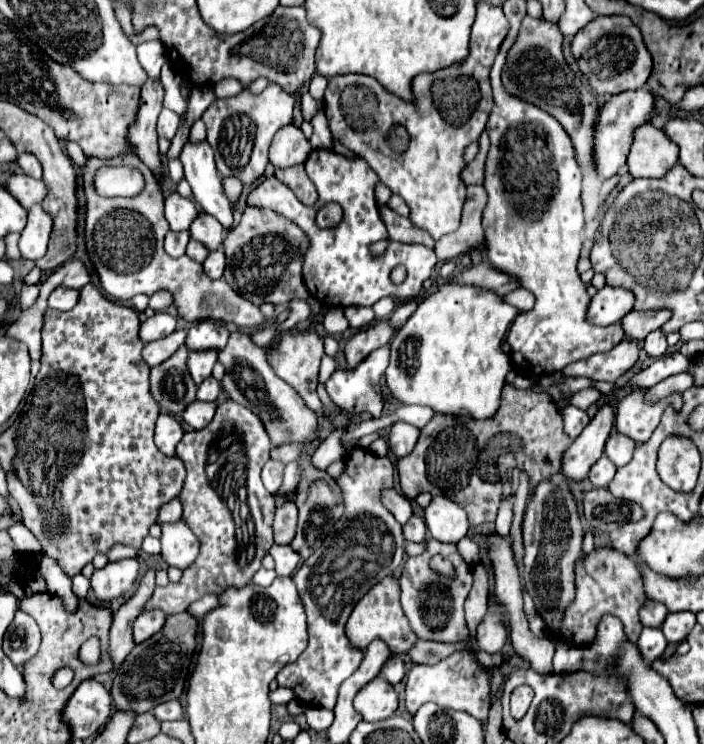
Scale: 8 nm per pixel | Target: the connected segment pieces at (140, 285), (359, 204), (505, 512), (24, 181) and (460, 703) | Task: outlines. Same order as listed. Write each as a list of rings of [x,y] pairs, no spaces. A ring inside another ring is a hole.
[[[124,155],[126,163],[118,163],[114,159],[98,159],[88,157],[88,165],[84,169],[84,191],[88,199],[86,211],[86,249],[96,267],[96,273],[102,281],[102,289],[116,301],[130,301],[138,293],[152,295],[160,289],[168,289],[174,295],[174,305],[186,321],[198,319],[214,319],[224,323],[234,323],[240,329],[260,329],[266,325],[266,317],[260,309],[248,299],[240,297],[232,291],[232,287],[224,281],[212,281],[202,271],[202,265],[194,263],[188,255],[178,259],[166,255],[164,237],[168,233],[168,221],[164,217],[164,195],[160,185],[154,183],[152,171],[134,155]],[[104,165],[130,165],[142,171],[146,187],[140,195],[134,197],[102,197],[94,191],[94,175]]]
[[[318,149],[312,151],[304,163],[305,170],[312,183],[318,189],[318,201],[312,207],[302,205],[296,195],[276,177],[266,177],[258,189],[250,193],[250,205],[266,207],[276,211],[278,215],[292,219],[304,235],[308,235],[310,247],[304,255],[304,283],[310,295],[326,307],[350,307],[350,305],[374,305],[382,297],[394,299],[414,299],[422,283],[432,277],[432,269],[436,265],[436,253],[422,245],[402,245],[398,241],[390,241],[384,221],[380,219],[378,205],[374,199],[374,187],[378,183],[378,175],[370,169],[370,165],[356,157],[346,159],[334,151]],[[326,203],[338,203],[342,207],[342,221],[334,229],[320,229],[314,225],[314,215]],[[378,241],[390,241],[384,253],[374,255],[370,245]],[[396,265],[406,267],[404,283],[396,285],[390,279],[390,271]]]
[[[504,499],[498,511],[498,519],[496,519],[496,531],[502,537],[508,537],[510,533],[510,523],[512,523],[512,507],[514,507],[514,499]]]
[[[12,175],[6,183],[6,189],[22,203],[24,209],[30,209],[36,203],[42,203],[46,195],[46,185],[42,181],[30,179],[28,175]]]
[[[462,649],[436,665],[412,665],[410,667],[408,679],[406,679],[406,711],[412,717],[414,711],[418,711],[418,707],[428,701],[440,707],[466,711],[484,723],[488,721],[488,711],[492,705],[492,687],[490,687],[490,677],[486,675],[484,665],[476,659],[474,651]]]

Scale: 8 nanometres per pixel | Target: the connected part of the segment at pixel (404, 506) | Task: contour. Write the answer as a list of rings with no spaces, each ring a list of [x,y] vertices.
[[[386,489],[382,493],[382,501],[384,505],[396,515],[396,519],[400,523],[406,523],[410,517],[412,517],[412,507],[410,507],[410,501],[406,501],[400,493],[396,493],[394,489]]]

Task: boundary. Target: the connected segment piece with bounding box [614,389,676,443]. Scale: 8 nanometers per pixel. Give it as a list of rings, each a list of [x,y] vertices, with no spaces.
[[[634,389],[616,407],[616,431],[632,437],[636,443],[648,441],[668,403],[676,403],[676,399],[664,399],[658,405],[646,405],[644,389]]]

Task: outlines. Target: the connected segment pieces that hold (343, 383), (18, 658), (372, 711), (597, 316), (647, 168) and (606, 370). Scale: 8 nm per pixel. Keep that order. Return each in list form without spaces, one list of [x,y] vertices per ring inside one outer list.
[[[386,343],[384,347],[376,349],[374,353],[370,353],[356,369],[336,369],[332,373],[332,377],[326,381],[326,391],[330,395],[330,399],[344,411],[358,415],[358,413],[368,413],[374,419],[378,419],[382,415],[382,405],[384,405],[384,397],[378,391],[378,381],[384,375],[386,367],[388,367],[388,357],[390,357],[390,343]]]
[[[18,609],[12,625],[6,629],[4,635],[4,653],[16,667],[22,667],[28,659],[36,655],[38,645],[40,645],[38,625],[30,615]]]
[[[374,677],[358,691],[354,697],[354,707],[364,721],[382,721],[398,709],[398,693],[390,683],[386,683],[386,679]]]
[[[602,287],[590,301],[588,323],[592,325],[612,325],[618,323],[634,307],[634,295],[622,287]]]
[[[642,125],[634,129],[634,141],[628,153],[628,173],[632,177],[662,177],[678,163],[678,145],[670,143],[662,129]]]
[[[624,339],[608,353],[590,355],[578,363],[570,363],[561,371],[568,377],[587,377],[596,381],[616,381],[620,375],[624,375],[628,369],[634,367],[634,363],[640,357],[640,349],[634,341]]]

